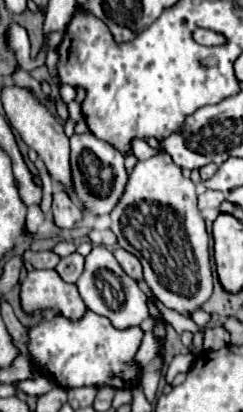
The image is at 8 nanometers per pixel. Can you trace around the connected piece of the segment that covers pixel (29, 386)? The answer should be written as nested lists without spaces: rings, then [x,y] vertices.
[[[38,375],[36,379],[28,379],[28,381],[20,381],[18,383],[18,389],[24,391],[26,395],[42,395],[46,391],[50,391],[54,387],[52,379],[44,377],[44,375]]]

